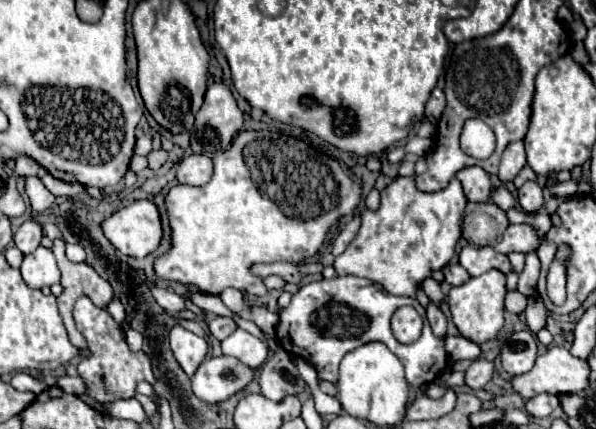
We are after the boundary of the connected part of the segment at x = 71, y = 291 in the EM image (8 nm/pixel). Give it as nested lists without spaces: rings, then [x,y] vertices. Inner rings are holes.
[[[55,239],[53,247],[51,247],[57,265],[61,269],[61,285],[63,285],[63,293],[57,297],[59,303],[59,313],[63,317],[63,323],[67,327],[69,333],[69,341],[79,347],[85,349],[87,343],[83,339],[83,335],[77,331],[75,323],[72,322],[72,311],[75,301],[85,295],[89,297],[97,307],[107,309],[107,305],[113,299],[113,289],[109,287],[109,283],[105,279],[101,279],[87,263],[71,263],[65,257],[65,241],[63,239]]]

